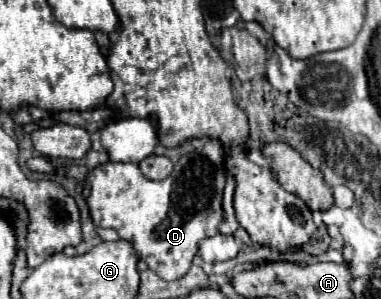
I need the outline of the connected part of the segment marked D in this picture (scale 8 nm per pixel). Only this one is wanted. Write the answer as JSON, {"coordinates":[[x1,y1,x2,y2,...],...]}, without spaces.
{"coordinates":[[207,141,203,149,193,151,185,157,181,157,175,163,173,173,163,179,163,181,151,181,145,179,143,173,135,163,107,163,97,167,89,177,87,177,87,187,91,189,91,195,87,199,93,223,103,229,115,229,123,241,129,241,139,255,143,263,151,271,155,271,161,279,173,281,183,277,189,267,193,257,197,255,197,245,203,237,215,235,219,221,223,221,223,207,221,207,221,197,223,197,223,187,225,187,225,147,221,141]]}

